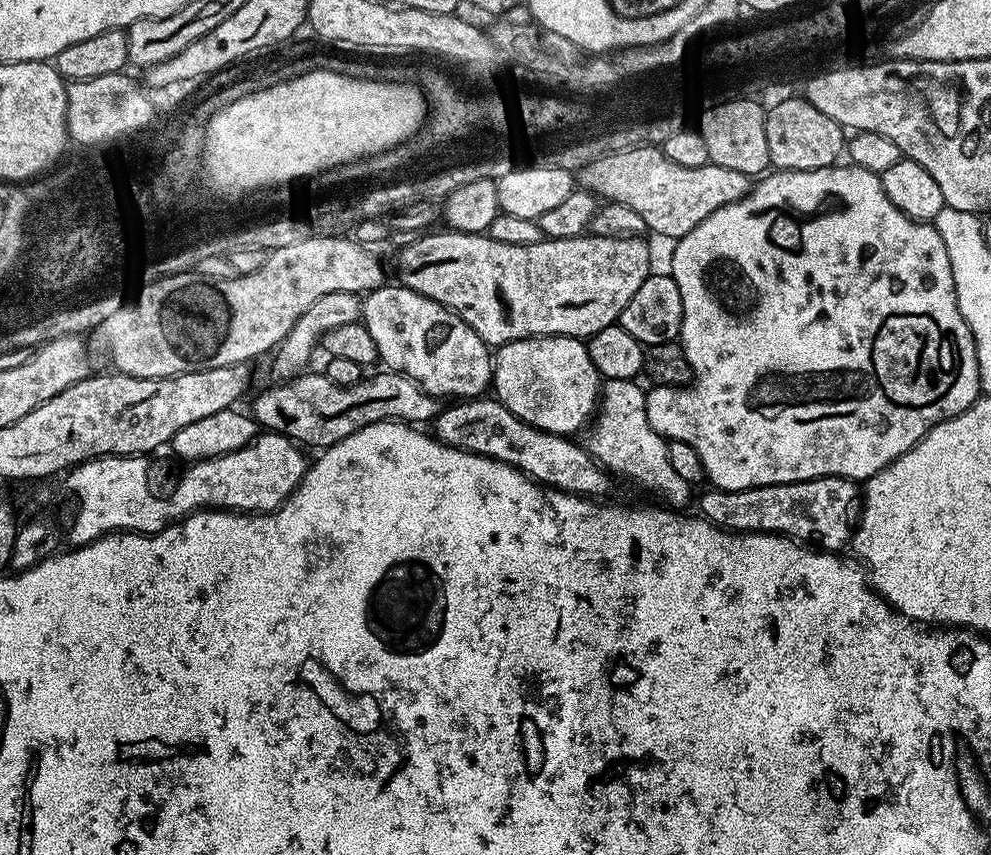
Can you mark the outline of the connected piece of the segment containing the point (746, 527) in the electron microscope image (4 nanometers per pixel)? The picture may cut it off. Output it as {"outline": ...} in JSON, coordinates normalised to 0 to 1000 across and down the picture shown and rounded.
{"outline":[[[826,557],[825,559],[817,559],[816,561],[806,561],[805,564],[797,564],[796,566],[778,566],[777,568],[765,568],[764,571],[754,571],[753,573],[745,573],[738,575],[737,573],[729,573],[728,571],[718,571],[714,575],[705,577],[704,589],[706,585],[705,602],[711,608],[715,608],[717,613],[723,613],[726,618],[736,622],[782,622],[784,627],[796,628],[812,639],[822,639],[824,642],[832,646],[851,647],[853,642],[860,635],[860,623],[864,621],[864,615],[868,606],[868,595],[870,593],[870,571],[863,561],[856,561],[853,557]]]}

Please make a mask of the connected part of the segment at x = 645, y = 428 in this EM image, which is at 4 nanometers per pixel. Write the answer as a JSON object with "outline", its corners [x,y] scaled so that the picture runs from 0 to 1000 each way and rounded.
{"outline":[[[618,443],[608,448],[603,478],[594,499],[596,503],[593,515],[591,513],[591,523],[619,556],[638,559],[668,579],[671,591],[679,598],[691,598],[695,595],[693,593],[697,585],[698,588],[700,585],[699,567],[685,559],[677,547],[673,516],[655,498],[651,475],[653,460],[644,450],[643,446],[632,443]]]}

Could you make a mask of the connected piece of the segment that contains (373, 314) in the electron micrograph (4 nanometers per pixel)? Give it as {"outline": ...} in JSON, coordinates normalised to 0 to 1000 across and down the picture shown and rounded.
{"outline":[[[407,335],[378,337],[365,351],[365,378],[377,395],[386,429],[413,440],[427,458],[451,465],[484,465],[496,448],[497,413],[475,381],[450,358]]]}

